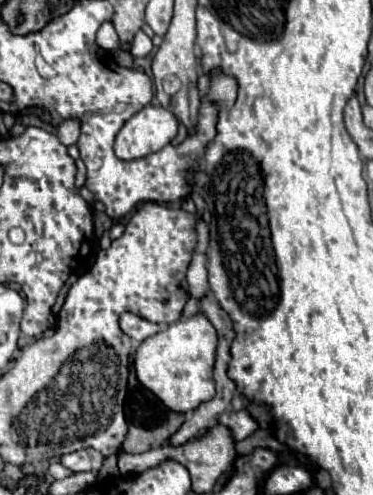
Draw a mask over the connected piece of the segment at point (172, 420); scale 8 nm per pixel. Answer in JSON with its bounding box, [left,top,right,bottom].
[119,386,183,454]

